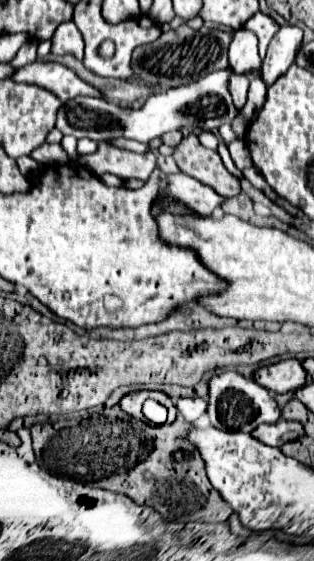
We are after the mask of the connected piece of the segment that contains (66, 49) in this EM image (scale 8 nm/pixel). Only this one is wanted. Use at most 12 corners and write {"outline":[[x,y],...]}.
{"outline":[[72,20],[52,36],[52,54],[82,60],[84,42]]}

